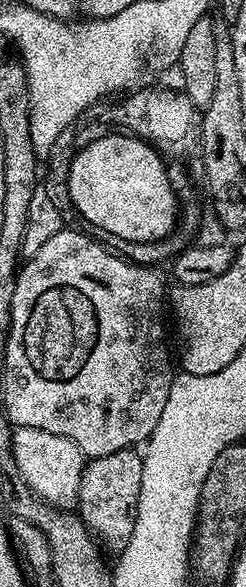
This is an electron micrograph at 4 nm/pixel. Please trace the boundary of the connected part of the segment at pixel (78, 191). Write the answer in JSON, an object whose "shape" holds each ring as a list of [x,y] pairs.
{"shape":[[[110,134],[98,138],[97,142],[80,147],[71,160],[71,166],[65,173],[67,192],[71,195],[71,204],[83,215],[86,222],[101,227],[128,242],[149,243],[164,240],[176,231],[175,208],[177,201],[170,189],[167,167],[164,157],[156,152],[145,140],[130,134]]]}

